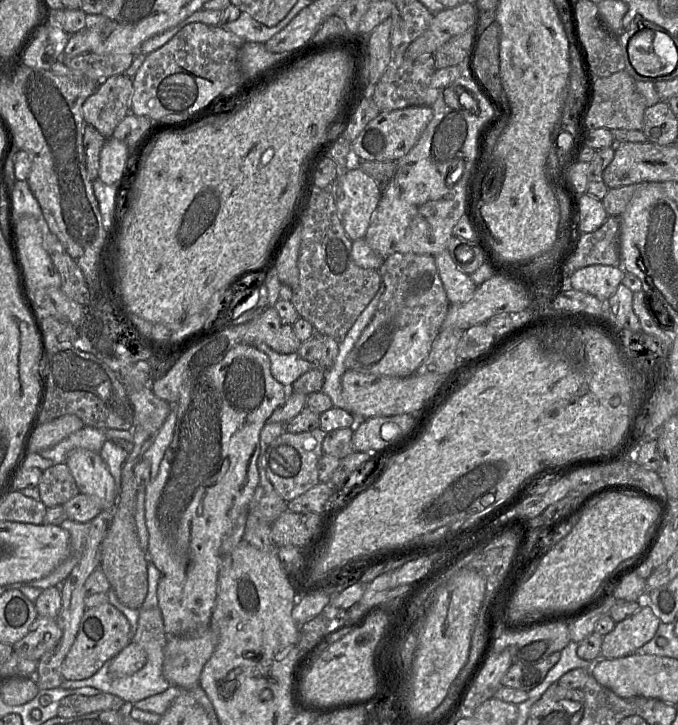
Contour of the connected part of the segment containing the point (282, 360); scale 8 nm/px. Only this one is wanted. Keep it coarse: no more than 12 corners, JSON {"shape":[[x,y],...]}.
{"shape":[[264,343],[273,377],[286,388],[315,366],[297,353],[281,354]]}

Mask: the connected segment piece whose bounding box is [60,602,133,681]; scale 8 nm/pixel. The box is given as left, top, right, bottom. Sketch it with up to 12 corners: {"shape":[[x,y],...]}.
{"shape":[[111,603],[86,609],[62,678],[93,676],[132,641]]}

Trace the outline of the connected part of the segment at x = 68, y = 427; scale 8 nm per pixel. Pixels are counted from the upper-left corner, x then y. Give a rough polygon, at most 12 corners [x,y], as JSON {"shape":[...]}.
{"shape":[[67,414],[41,423],[29,451],[53,447],[86,426]]}

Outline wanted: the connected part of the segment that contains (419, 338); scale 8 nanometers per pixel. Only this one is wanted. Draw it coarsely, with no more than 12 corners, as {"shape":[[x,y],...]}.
{"shape":[[394,253],[347,369],[408,377],[450,307],[432,255]]}

